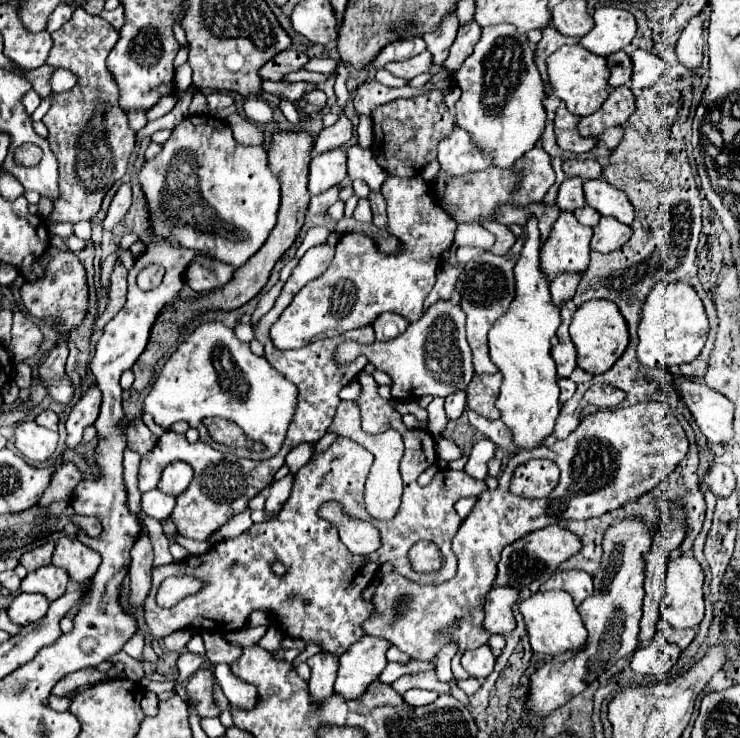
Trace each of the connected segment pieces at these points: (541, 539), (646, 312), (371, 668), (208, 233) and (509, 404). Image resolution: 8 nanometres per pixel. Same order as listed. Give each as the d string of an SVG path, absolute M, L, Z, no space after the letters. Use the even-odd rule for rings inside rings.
M550 524L542 530L530 532L524 538L516 540L514 544L506 546L502 550L502 558L498 562L498 576L496 576L496 586L512 586L512 588L522 588L534 580L548 580L560 570L560 564L572 558L582 550L582 540L570 532L568 528L560 524Z
M658 282L642 306L638 338L638 360L648 368L666 370L670 366L692 362L708 338L708 318L696 290L686 282L674 282L668 286Z
M364 636L358 640L354 648L340 656L334 692L344 700L358 700L384 670L388 648L390 642L376 636Z
M210 114L186 116L172 130L164 150L156 158L146 160L136 174L150 214L150 234L154 238L170 240L182 248L194 248L196 252L234 268L246 264L246 260L266 242L276 224L280 184L270 172L266 156L268 154L262 146L244 146L236 142L230 126L224 120Z
M530 218L526 228L518 224L510 224L516 236L526 234L524 248L520 252L520 260L516 262L516 298L510 304L508 312L494 324L488 336L490 358L498 366L504 376L500 386L500 396L496 400L496 408L502 412L500 420L512 434L512 442L518 450L530 450L538 446L546 436L554 432L554 424L560 412L558 394L560 388L556 384L556 364L550 356L550 338L556 334L560 326L560 310L552 304L550 290L546 278L540 274L540 232L536 220Z

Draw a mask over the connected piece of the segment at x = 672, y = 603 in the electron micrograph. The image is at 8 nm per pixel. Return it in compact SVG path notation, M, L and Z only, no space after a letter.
M682 554L676 560L668 560L666 592L660 602L660 618L672 628L696 628L704 618L704 570L694 556Z

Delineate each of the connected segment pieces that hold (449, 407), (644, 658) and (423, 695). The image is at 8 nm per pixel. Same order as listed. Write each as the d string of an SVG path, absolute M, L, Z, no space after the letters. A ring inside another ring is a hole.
M458 390L450 396L446 396L446 414L450 420L460 418L460 414L466 410L466 392Z
M656 632L648 646L642 646L634 652L630 668L638 678L662 676L676 664L680 652L682 650L676 644L670 644L660 632Z
M412 688L408 692L404 692L404 702L410 706L426 706L430 702L434 702L438 698L436 692L428 692L428 690L420 690L420 688Z

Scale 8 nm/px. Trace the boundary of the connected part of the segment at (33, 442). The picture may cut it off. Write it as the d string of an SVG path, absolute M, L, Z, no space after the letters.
M34 420L18 422L14 428L16 448L30 462L46 462L58 444L58 432L38 426Z

